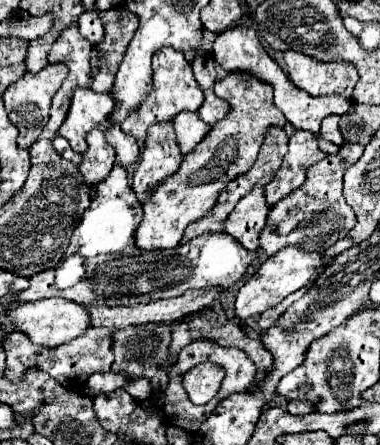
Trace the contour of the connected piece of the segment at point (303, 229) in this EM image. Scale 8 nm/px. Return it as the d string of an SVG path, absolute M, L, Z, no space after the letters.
M342 144L340 146L340 152L338 154L328 154L324 160L320 160L318 164L310 166L308 168L308 174L306 174L306 182L294 190L292 194L288 194L284 200L280 200L276 204L276 208L270 210L268 214L268 222L266 222L266 228L264 230L270 230L270 226L278 224L284 214L282 214L282 208L318 208L316 212L310 212L306 214L306 218L292 230L284 236L284 244L282 246L294 246L298 244L300 248L306 248L306 250L314 250L314 252L324 252L326 248L330 248L332 244L336 244L338 240L342 240L356 224L356 214L354 210L346 204L344 196L342 196L342 176L346 172L346 168L350 168L352 164L358 162L358 158L362 156L364 152L364 146L362 144Z

